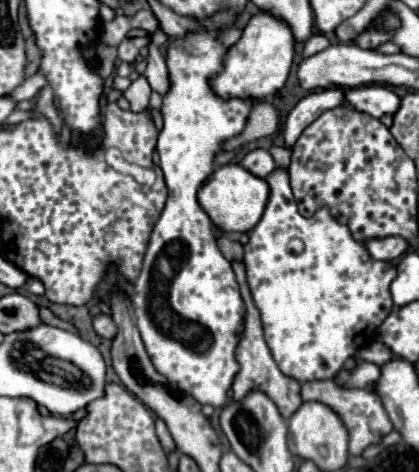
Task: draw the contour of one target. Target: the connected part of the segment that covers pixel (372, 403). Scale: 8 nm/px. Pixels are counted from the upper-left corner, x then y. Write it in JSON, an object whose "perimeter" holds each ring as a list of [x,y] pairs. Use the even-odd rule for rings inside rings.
{"perimeter":[[[334,380],[304,382],[302,384],[302,400],[320,400],[322,404],[328,404],[328,408],[332,408],[340,416],[340,420],[344,422],[344,426],[348,430],[348,436],[350,436],[348,452],[352,456],[360,456],[364,448],[368,448],[372,444],[380,444],[382,438],[394,430],[378,394],[374,394],[370,388],[346,390],[346,388],[336,386]]]}

